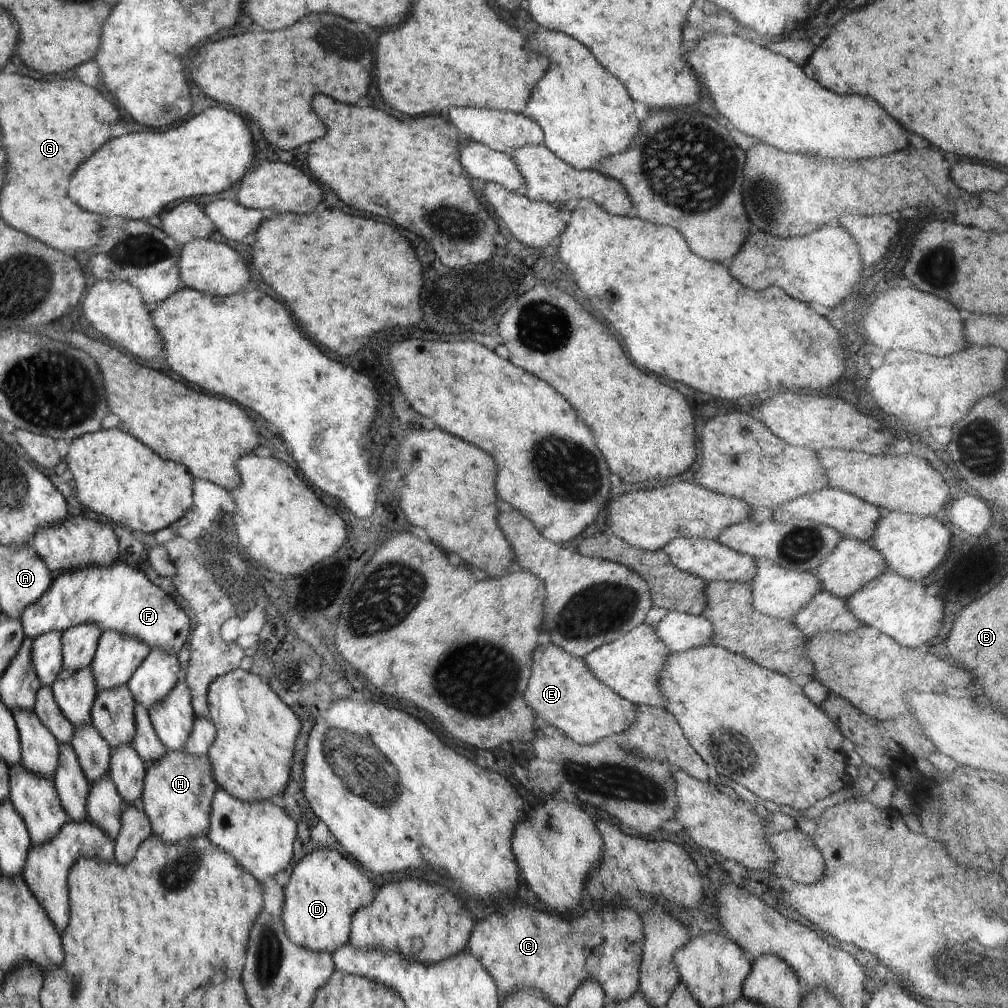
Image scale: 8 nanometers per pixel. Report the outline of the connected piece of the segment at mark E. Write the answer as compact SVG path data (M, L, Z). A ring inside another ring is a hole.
M551 642L538 644L532 652L532 674L524 702L534 710L538 720L562 730L576 744L589 745L612 739L636 724L636 704L596 680L583 657L572 656Z

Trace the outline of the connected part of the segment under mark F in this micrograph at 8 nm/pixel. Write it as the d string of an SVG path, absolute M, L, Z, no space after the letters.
M116 560L110 566L92 566L76 568L62 572L58 576L52 577L54 582L51 584L47 594L32 604L21 616L23 621L26 638L38 639L40 635L47 632L64 632L78 624L98 624L102 631L112 630L112 632L122 632L128 636L136 636L138 640L146 640L151 648L160 648L164 652L179 652L179 650L189 640L192 625L190 618L181 606L171 596L166 594L163 589L156 588L142 571L132 568L123 560Z

